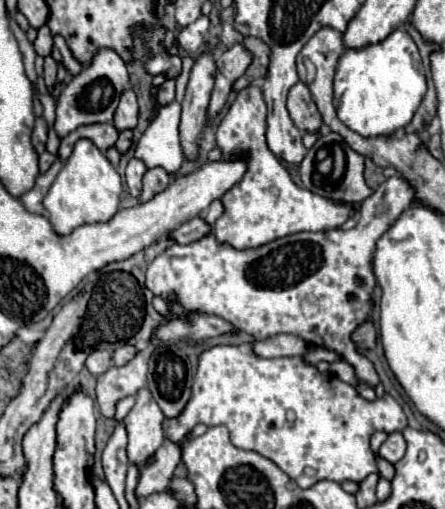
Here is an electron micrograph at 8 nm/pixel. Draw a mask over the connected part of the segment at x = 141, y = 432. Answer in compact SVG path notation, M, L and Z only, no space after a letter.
M147 388L139 390L135 406L123 420L129 438L127 458L129 462L135 462L139 470L153 460L157 448L163 444L163 420L165 416L151 392Z

